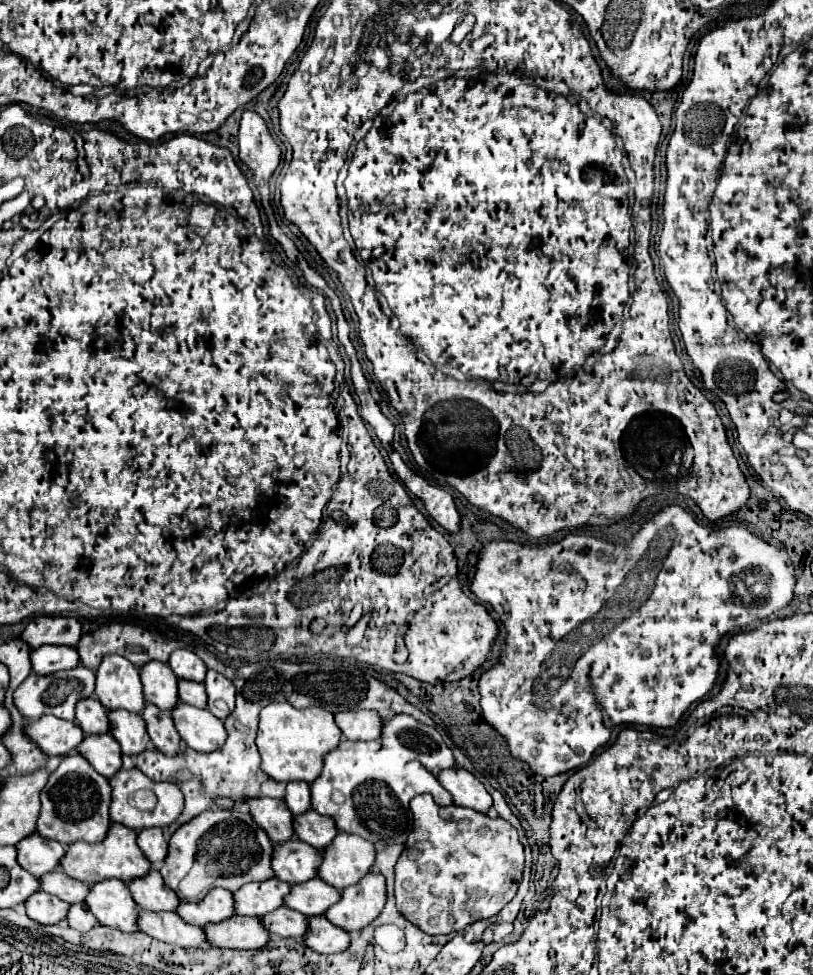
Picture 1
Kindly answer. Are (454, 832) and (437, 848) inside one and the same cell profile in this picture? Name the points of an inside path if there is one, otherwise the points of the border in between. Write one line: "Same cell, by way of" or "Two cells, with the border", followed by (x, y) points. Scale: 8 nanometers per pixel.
Same cell, by way of (438, 851)

